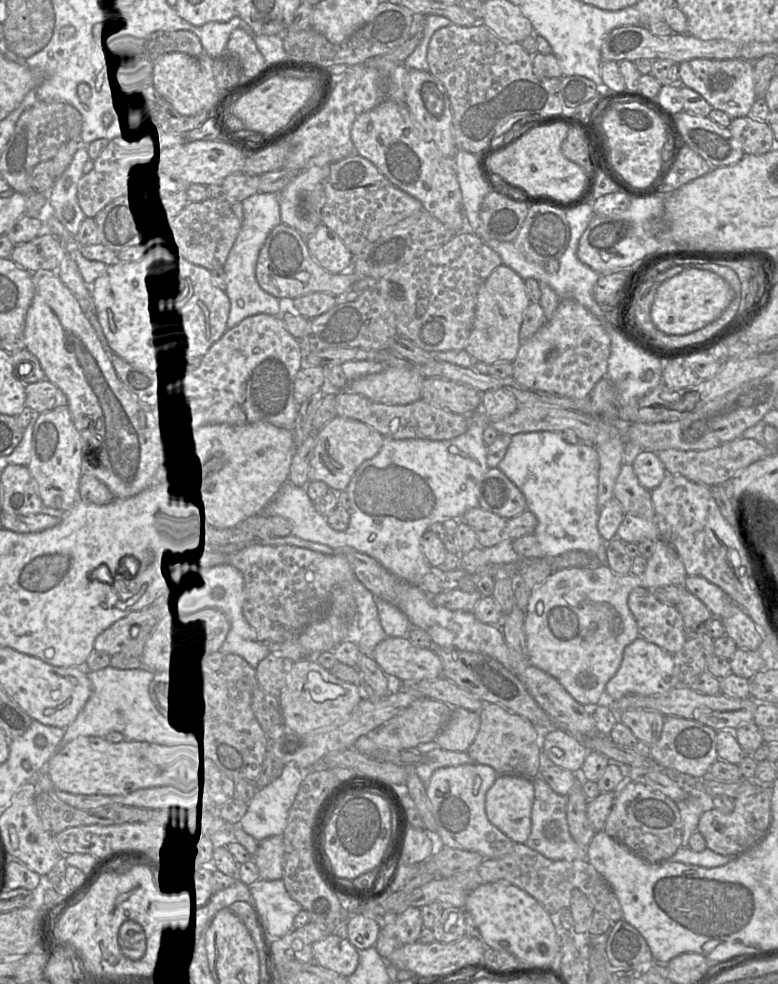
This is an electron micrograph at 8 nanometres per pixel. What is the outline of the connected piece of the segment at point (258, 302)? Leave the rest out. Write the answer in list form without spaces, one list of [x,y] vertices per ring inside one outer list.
[[[257,193],[242,201],[243,221],[222,267],[225,275],[225,294],[230,308],[226,321],[229,330],[243,319],[257,314],[281,316],[284,305],[291,307],[293,299],[278,299],[263,291],[257,283],[255,268],[259,252],[269,233],[281,224],[280,207],[277,193]]]

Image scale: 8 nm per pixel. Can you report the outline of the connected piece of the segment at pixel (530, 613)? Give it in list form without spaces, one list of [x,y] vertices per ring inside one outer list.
[[[661,538],[654,542],[654,551],[647,560],[644,572],[638,576],[618,575],[607,564],[556,570],[531,592],[524,621],[530,663],[556,678],[585,707],[602,704],[606,685],[620,668],[625,648],[640,636],[636,620],[628,606],[631,591],[637,587],[653,589],[669,585],[683,586],[687,578],[681,558]]]

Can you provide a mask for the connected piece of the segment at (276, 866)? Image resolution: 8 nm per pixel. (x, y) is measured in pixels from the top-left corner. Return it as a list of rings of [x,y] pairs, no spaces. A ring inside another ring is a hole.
[[[281,835],[257,841],[257,851],[253,861],[262,880],[278,880],[283,875],[284,845]]]

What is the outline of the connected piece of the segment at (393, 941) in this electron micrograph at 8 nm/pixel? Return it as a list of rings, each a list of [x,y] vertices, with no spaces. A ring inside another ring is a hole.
[[[409,907],[397,915],[375,918],[382,922],[375,948],[383,959],[400,947],[418,941],[424,927],[421,910],[417,907]]]

